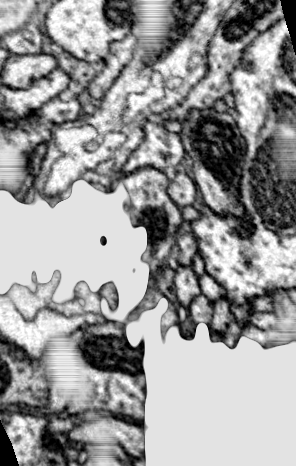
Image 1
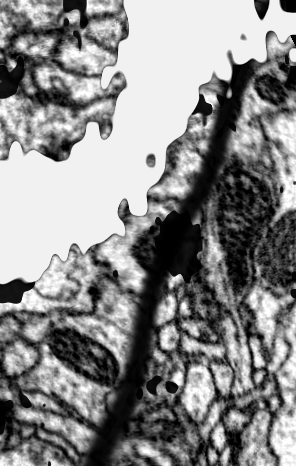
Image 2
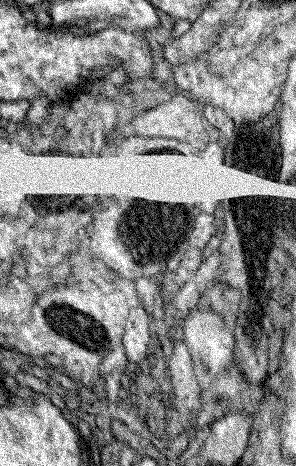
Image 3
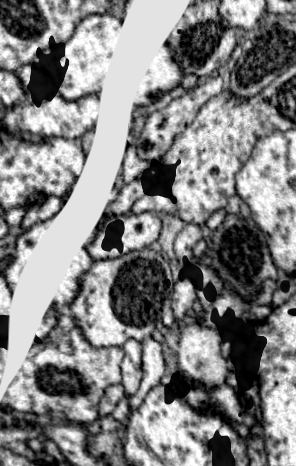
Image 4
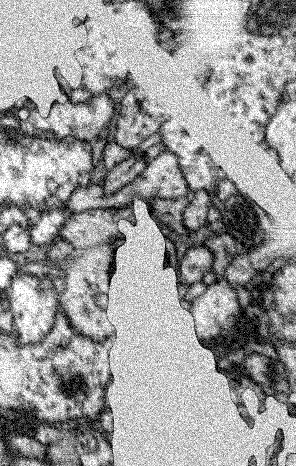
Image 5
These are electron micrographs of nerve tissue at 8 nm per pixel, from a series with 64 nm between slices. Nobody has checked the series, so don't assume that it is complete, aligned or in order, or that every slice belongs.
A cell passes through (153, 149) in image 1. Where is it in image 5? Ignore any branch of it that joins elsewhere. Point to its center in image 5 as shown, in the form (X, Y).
(94, 228)

